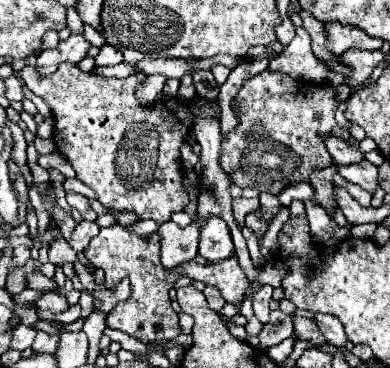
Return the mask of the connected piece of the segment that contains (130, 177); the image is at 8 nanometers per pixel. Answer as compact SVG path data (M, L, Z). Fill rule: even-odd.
M36 56L26 58L26 66L18 76L50 106L54 118L54 144L74 168L76 178L96 192L96 200L114 212L132 212L138 216L138 220L150 218L156 224L170 220L172 212L184 210L190 198L182 174L180 146L188 140L188 134L200 110L212 108L216 118L220 120L218 100L206 100L206 104L198 104L198 100L184 102L180 98L164 98L154 104L142 104L136 98L136 90L146 80L146 74L132 74L124 80L118 80L100 76L96 72L84 72L78 68L78 64L64 62L54 74L40 78L34 70L34 58Z

